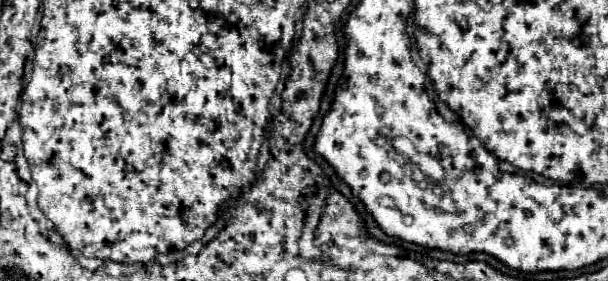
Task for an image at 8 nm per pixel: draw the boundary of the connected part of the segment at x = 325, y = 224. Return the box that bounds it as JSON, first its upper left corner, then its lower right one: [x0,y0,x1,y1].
[315,189,364,246]

